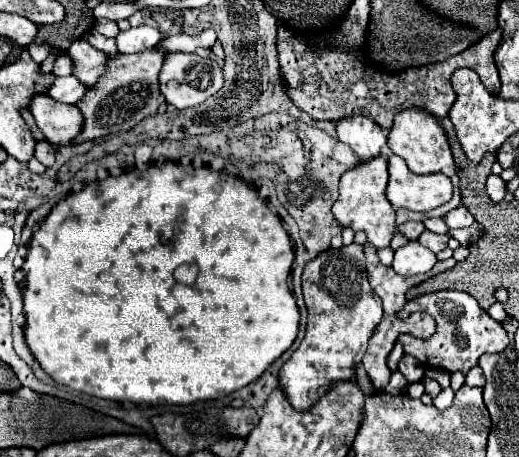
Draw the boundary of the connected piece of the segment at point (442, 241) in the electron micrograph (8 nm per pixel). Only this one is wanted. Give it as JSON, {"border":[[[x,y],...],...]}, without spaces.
{"border":[[[423,231],[417,241],[419,241],[421,245],[425,245],[427,249],[431,249],[433,253],[439,253],[439,251],[447,249],[449,235],[437,235],[437,233],[431,233],[431,231]]]}

